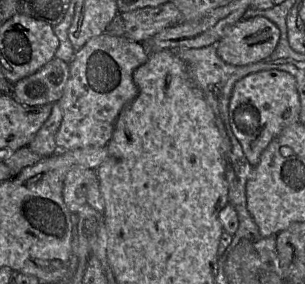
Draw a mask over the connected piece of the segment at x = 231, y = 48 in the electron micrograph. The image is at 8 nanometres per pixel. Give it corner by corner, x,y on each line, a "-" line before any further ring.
268,18
241,19
228,27
216,43
217,54
226,63
244,66
269,57
280,39
279,28

